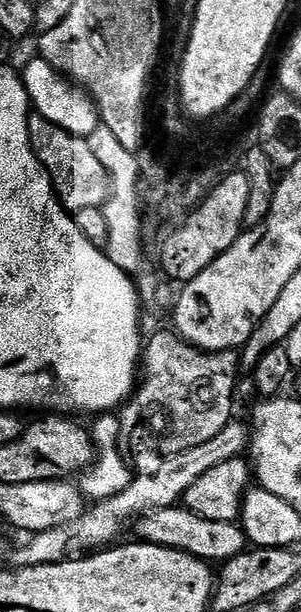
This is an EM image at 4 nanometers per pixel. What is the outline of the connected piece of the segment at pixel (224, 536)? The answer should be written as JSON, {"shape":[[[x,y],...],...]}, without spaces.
{"shape":[[[186,507],[158,509],[134,522],[133,530],[140,542],[160,545],[170,549],[180,549],[199,560],[208,563],[226,563],[248,548],[249,542],[242,528],[235,521],[214,521],[205,519]]]}

